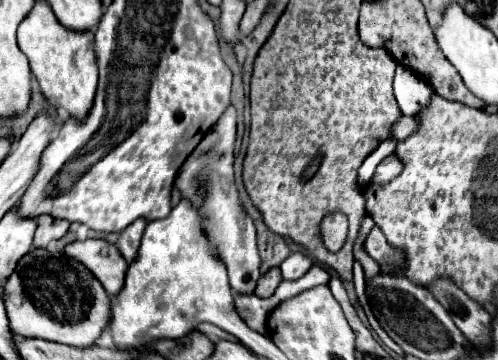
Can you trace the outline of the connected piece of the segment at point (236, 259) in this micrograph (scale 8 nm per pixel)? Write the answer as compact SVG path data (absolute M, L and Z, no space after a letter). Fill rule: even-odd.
M228 106L226 112L220 116L220 120L212 126L212 130L202 138L202 142L196 146L196 150L188 156L188 160L184 162L184 166L180 168L174 186L182 192L182 198L192 200L204 214L204 230L210 236L212 244L216 244L220 248L220 258L224 260L224 264L228 266L228 278L230 278L230 286L234 292L238 294L254 294L256 290L256 282L260 278L260 256L256 250L256 228L252 218L244 212L240 198L238 198L238 190L234 186L234 142L236 142L236 108Z

